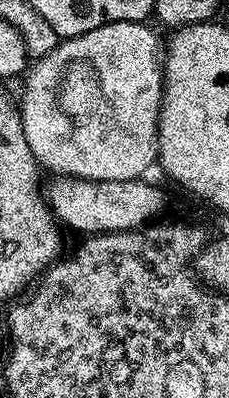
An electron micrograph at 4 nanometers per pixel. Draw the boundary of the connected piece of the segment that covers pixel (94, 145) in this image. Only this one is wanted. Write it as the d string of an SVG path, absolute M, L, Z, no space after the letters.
M141 21L108 23L104 27L96 27L96 31L88 31L79 37L59 40L54 50L33 62L25 78L26 94L23 95L22 101L20 100L20 112L24 139L28 139L28 147L32 147L32 155L43 170L51 169L51 174L64 177L107 181L108 179L139 179L149 171L150 164L152 166L155 164L158 156L158 113L161 111L164 90L164 45L163 42L158 42L157 35L148 26L149 24Z

